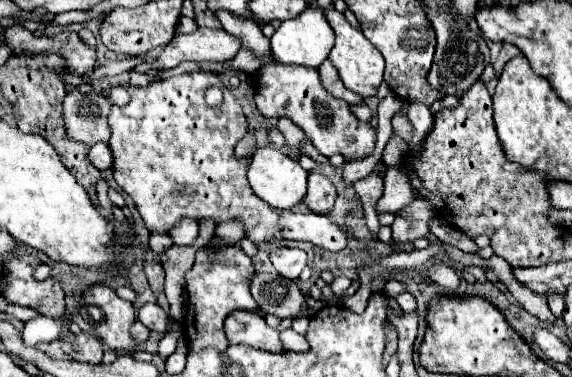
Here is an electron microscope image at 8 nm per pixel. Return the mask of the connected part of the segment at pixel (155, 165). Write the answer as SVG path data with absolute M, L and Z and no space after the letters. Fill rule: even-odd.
M188 72L180 76L172 76L166 80L152 80L148 86L138 88L130 82L122 82L130 94L130 102L126 106L110 104L110 116L108 126L112 130L112 136L108 140L108 146L112 150L112 174L118 186L134 200L146 228L150 232L170 234L174 226L180 224L180 220L190 218L196 222L212 220L214 224L224 222L240 222L246 230L246 238L254 244L262 242L274 242L274 240L308 240L316 246L322 246L326 250L338 252L346 246L346 232L330 222L324 214L314 212L294 212L294 210L274 210L266 202L262 202L250 188L246 180L246 172L250 166L248 158L236 158L234 146L236 142L246 134L248 122L242 112L242 106L238 98L232 94L230 88L226 88L218 74L214 72ZM208 86L218 86L224 92L224 104L220 108L210 108L204 102L204 90Z

